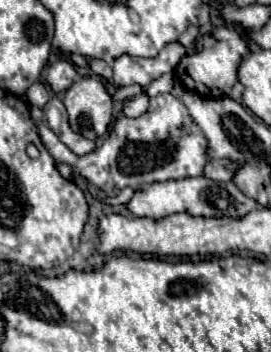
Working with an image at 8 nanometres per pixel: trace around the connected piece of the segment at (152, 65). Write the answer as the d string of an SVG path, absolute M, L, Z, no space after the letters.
M171 42L153 58L137 58L127 54L119 56L113 64L113 82L119 88L131 84L139 84L141 88L147 88L151 80L163 76L165 72L173 72L181 56L189 52L191 48L185 48L179 42Z

